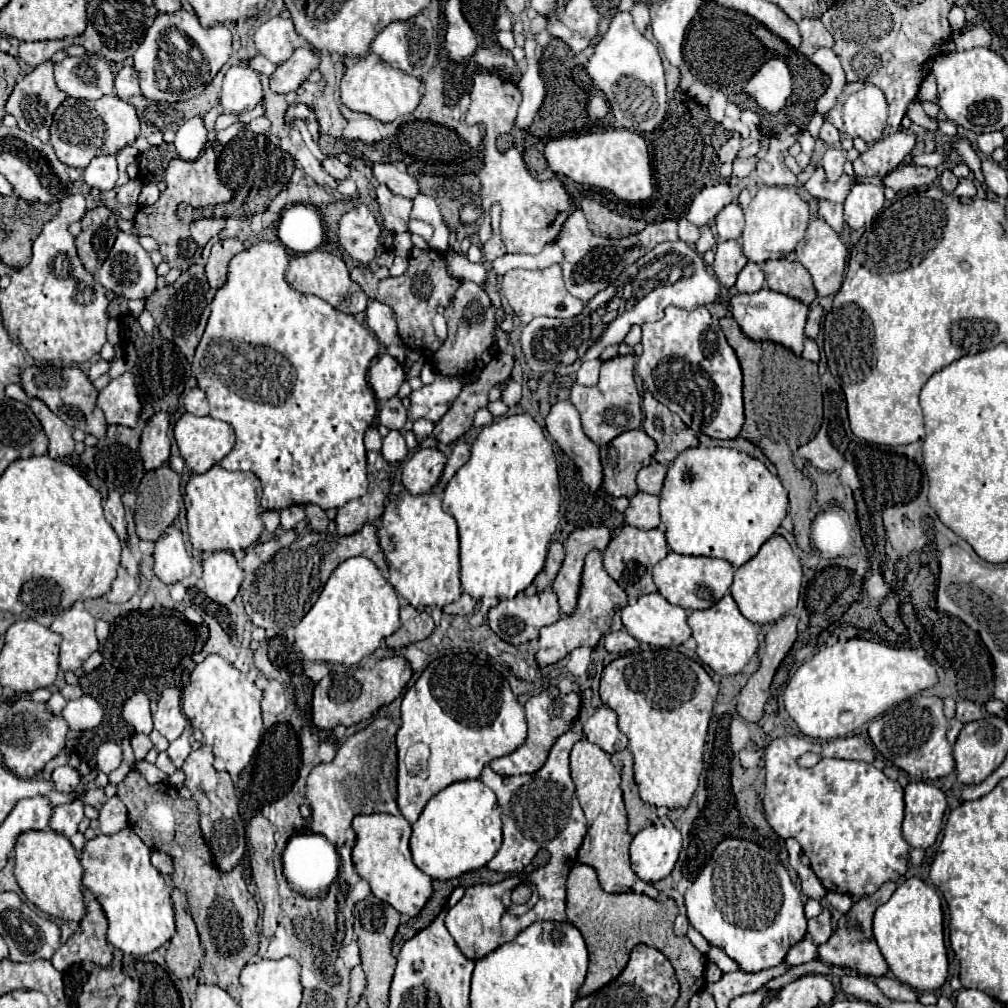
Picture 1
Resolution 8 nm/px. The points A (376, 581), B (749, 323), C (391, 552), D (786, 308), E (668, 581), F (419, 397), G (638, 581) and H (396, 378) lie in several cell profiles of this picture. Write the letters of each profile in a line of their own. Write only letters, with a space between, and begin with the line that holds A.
A
B D
C
E
F
G
H

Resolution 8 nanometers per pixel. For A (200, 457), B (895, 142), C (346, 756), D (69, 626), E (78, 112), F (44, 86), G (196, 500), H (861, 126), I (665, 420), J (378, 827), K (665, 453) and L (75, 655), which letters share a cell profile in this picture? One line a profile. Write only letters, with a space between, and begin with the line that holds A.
A
B
C
D L
E
F
G
H
I K
J

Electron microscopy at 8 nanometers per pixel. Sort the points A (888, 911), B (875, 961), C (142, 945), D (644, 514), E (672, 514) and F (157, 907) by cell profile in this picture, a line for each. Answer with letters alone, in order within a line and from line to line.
A
B
C F
D
E

